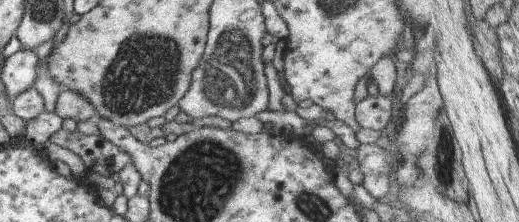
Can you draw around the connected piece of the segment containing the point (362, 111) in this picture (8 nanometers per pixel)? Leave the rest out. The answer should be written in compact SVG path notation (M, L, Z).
M366 96L361 102L354 105L357 123L363 129L382 129L391 119L392 96Z

